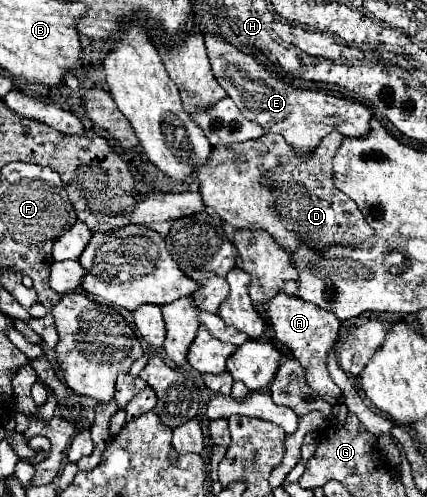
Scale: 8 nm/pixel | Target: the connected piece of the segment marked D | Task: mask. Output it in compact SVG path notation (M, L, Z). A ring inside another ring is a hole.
M329 133L307 161L297 159L295 151L285 143L281 135L261 135L259 139L239 145L215 145L209 163L205 163L201 171L197 171L203 203L211 207L223 221L231 223L237 229L245 225L265 229L285 251L295 251L299 249L299 245L309 245L321 251L321 247L327 247L331 243L347 245L355 241L365 241L373 237L373 229L365 225L365 219L357 205L333 185L331 161L337 147L341 145L341 139L341 133Z

